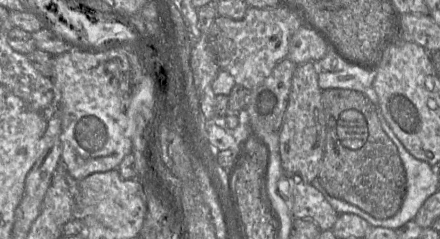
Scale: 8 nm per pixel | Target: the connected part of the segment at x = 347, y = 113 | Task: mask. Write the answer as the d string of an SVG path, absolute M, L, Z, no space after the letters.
M342 88L321 90L321 102L326 137L317 179L322 187L330 196L357 206L376 219L398 215L401 202L408 201L411 185L395 144L381 126L377 107L362 92Z

